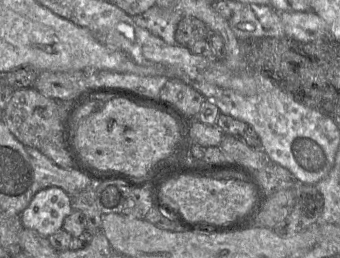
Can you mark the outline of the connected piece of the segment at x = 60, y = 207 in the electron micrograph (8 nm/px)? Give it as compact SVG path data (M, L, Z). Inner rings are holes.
M53 186L38 191L21 212L20 218L23 228L49 237L63 229L64 220L72 211L71 196Z

